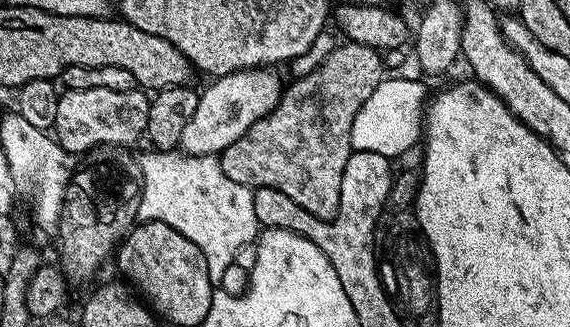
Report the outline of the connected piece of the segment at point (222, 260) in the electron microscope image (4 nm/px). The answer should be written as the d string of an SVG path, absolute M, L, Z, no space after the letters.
M148 149L144 156L138 159L138 174L142 184L140 192L140 214L139 218L144 221L162 221L166 225L170 225L174 229L178 229L178 233L182 233L182 237L190 237L190 241L194 241L194 245L198 245L198 249L202 249L202 257L206 257L206 269L210 269L210 281L214 285L218 285L222 281L222 273L226 267L236 261L238 249L242 249L242 245L253 242L258 235L258 224L254 217L254 197L252 196L253 188L246 185L238 185L238 181L230 181L230 177L226 177L226 173L222 173L222 165L219 158L214 155L186 155L179 150L174 151L157 151Z

